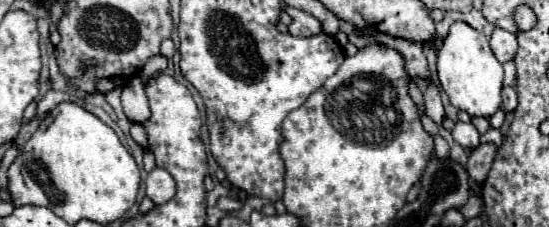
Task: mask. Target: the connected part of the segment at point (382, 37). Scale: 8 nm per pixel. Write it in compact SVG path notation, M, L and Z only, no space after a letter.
M375 32L375 36L377 36L377 42L391 46L391 48L397 48L405 56L405 68L411 78L423 78L423 80L431 82L431 70L429 70L427 58L425 58L419 44L413 44L403 38L393 38L393 36L387 36L381 32Z

